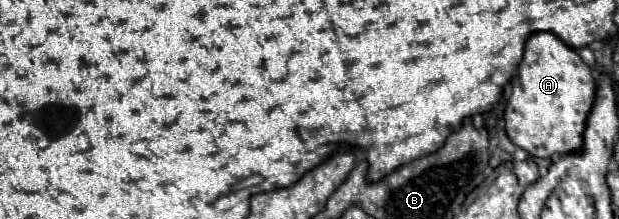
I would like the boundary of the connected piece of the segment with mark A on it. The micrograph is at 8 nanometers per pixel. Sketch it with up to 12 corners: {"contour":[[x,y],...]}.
{"contour":[[535,32],[505,108],[531,156],[579,150],[595,78],[575,48]]}

